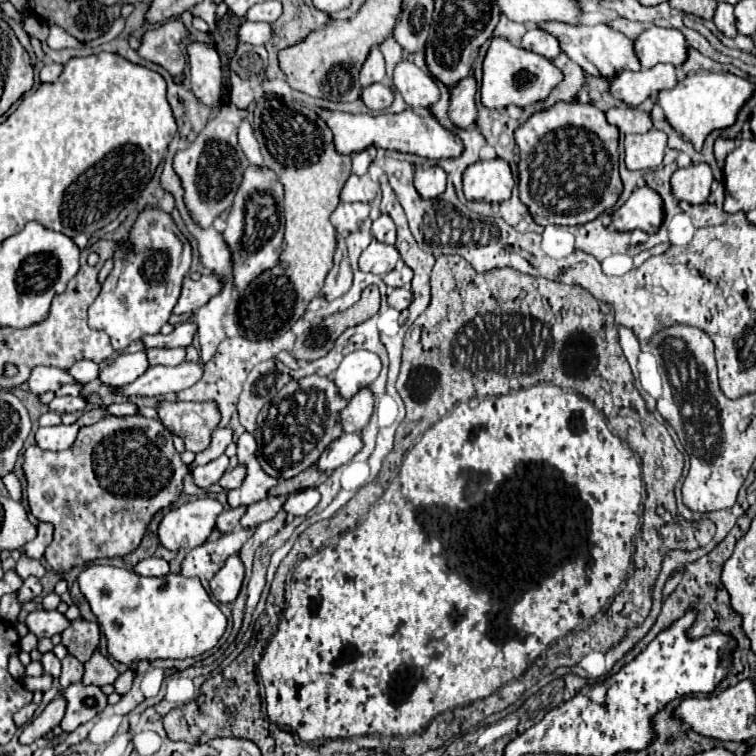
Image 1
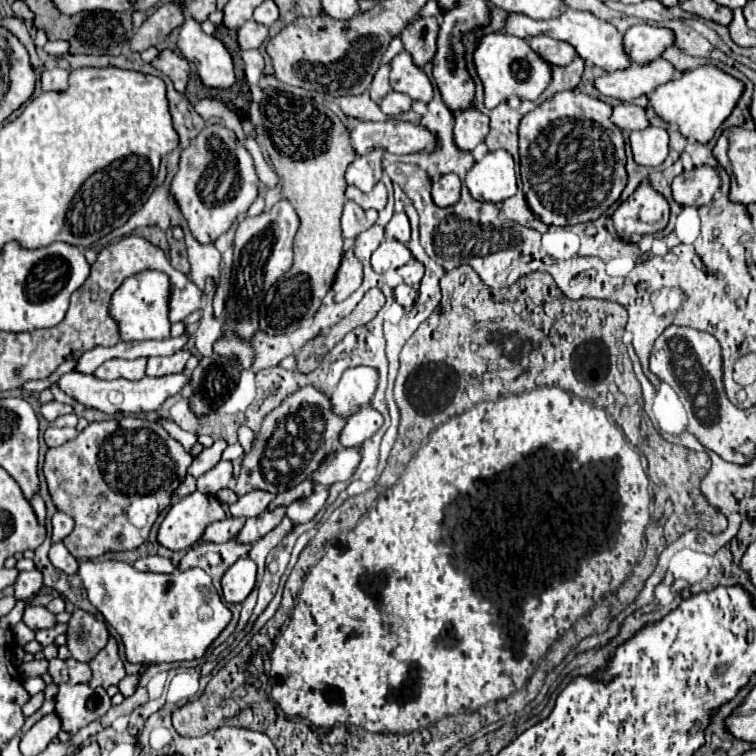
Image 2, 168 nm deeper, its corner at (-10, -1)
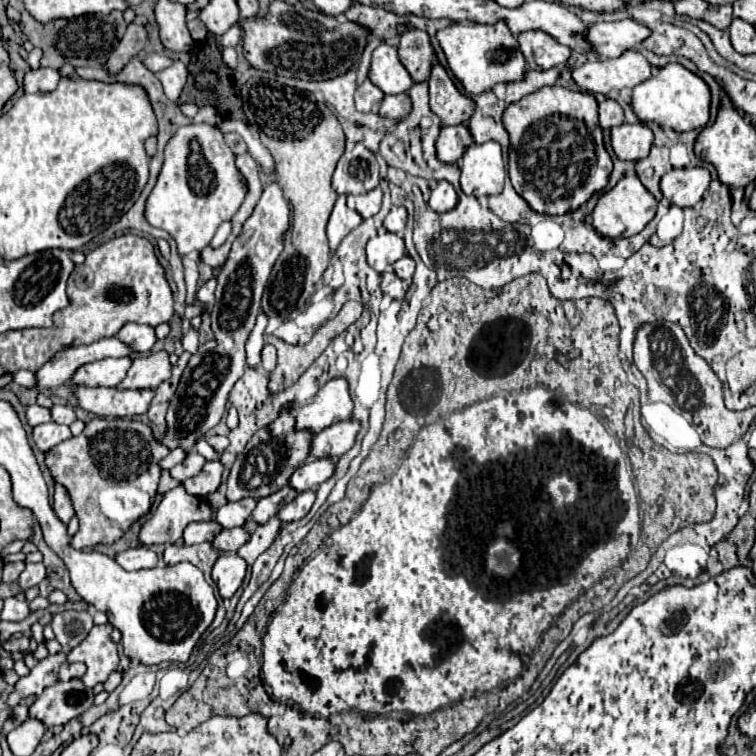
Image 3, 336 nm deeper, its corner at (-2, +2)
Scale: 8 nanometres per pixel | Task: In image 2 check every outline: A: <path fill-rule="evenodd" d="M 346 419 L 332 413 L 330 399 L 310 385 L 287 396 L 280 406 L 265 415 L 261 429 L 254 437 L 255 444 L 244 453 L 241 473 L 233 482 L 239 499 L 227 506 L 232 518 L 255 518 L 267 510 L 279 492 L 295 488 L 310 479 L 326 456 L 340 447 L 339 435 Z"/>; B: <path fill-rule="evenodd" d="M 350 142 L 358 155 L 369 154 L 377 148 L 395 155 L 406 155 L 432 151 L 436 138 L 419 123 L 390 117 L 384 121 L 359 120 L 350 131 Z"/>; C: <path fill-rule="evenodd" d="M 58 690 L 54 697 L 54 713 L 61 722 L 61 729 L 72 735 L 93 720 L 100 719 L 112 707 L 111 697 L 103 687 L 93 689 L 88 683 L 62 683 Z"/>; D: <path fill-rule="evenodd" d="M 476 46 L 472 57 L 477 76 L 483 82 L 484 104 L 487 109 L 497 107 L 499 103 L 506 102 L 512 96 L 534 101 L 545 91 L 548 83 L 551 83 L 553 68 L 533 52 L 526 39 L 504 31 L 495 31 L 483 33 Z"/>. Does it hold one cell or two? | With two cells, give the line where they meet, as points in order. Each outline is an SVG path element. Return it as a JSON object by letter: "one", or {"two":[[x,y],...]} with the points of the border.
{"A":{"two":[[274,495],[270,491],[255,489],[239,497]]},"B":"one","C":"one","D":"one"}

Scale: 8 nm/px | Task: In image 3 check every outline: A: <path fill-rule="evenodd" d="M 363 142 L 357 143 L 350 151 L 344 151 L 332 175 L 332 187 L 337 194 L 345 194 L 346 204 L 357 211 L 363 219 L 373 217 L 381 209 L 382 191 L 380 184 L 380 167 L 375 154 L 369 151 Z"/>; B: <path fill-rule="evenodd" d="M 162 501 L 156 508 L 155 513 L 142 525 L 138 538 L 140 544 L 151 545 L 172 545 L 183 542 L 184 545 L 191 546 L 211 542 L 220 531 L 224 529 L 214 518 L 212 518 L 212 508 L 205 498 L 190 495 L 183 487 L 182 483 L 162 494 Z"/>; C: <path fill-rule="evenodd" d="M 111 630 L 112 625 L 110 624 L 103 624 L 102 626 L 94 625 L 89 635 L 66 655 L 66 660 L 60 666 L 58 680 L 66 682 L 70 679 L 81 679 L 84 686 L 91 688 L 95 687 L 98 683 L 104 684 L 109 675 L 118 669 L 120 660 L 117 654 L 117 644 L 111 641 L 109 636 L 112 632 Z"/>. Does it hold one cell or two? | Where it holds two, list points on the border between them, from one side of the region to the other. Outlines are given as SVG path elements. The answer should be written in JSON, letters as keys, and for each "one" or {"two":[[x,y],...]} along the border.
{"A":{"two":[[378,186],[364,193],[348,193],[345,195]]},"B":{"two":[[212,519],[192,521],[184,529],[181,535],[182,540]]},"C":{"two":[[65,660],[69,662],[82,662],[85,665],[81,679]]}}

